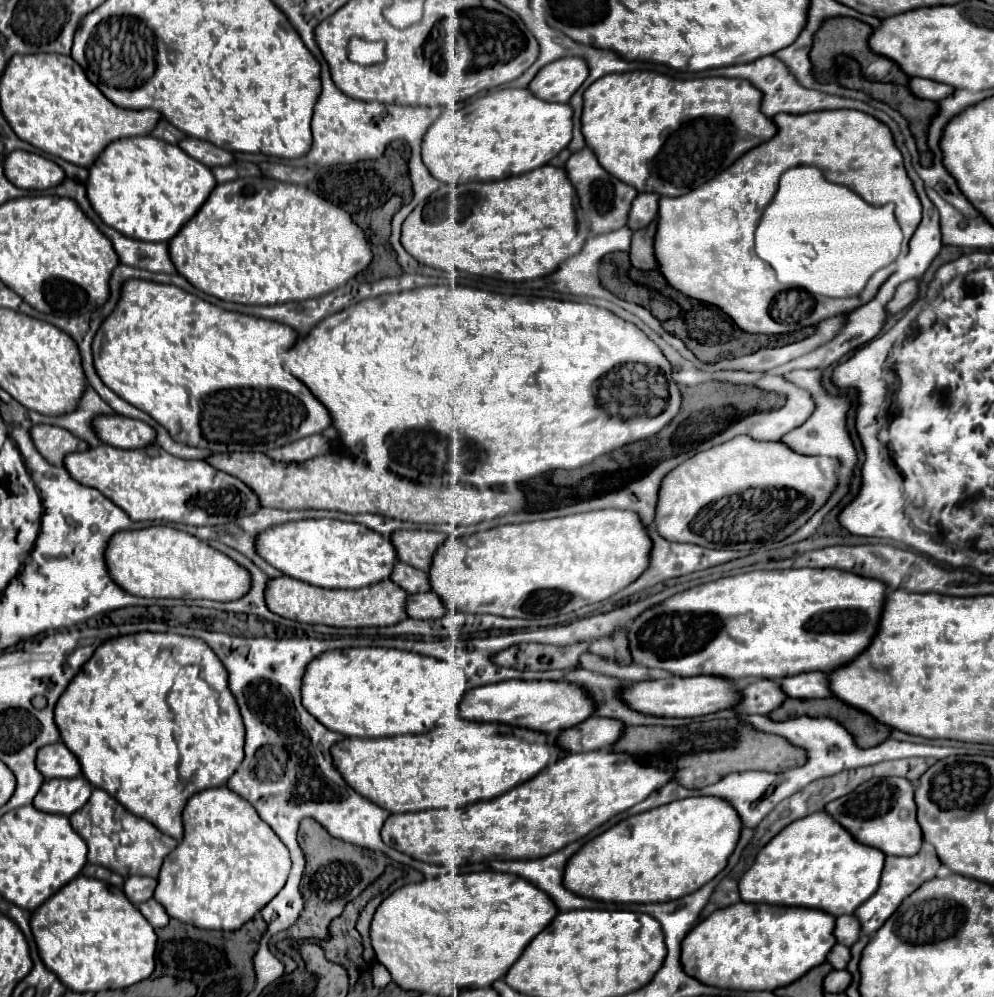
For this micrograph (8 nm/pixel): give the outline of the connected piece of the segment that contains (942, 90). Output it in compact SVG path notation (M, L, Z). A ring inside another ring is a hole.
M910 78L908 88L914 96L924 98L924 100L940 100L940 98L946 98L948 94L954 92L948 84L934 82L934 80L928 80L928 78Z

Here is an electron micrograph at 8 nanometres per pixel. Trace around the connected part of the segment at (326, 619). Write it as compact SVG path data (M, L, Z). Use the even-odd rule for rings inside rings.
M278 576L268 580L264 590L264 600L270 612L304 624L326 624L338 628L364 628L364 626L392 626L406 618L402 604L406 604L406 592L390 580L382 584L364 586L358 590L326 590L300 580L290 580L290 576Z

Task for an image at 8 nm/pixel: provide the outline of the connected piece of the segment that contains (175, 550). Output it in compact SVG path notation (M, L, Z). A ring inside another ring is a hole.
M170 526L118 532L108 540L104 558L110 578L128 594L170 594L172 598L228 602L234 598L216 596L244 596L246 588L250 588L250 574L242 566L206 542Z

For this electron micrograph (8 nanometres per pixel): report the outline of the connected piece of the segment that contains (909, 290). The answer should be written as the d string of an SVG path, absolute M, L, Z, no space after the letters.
M908 280L908 282L904 282L904 284L900 284L896 288L894 298L890 300L890 304L886 304L886 312L888 314L896 314L896 312L904 310L906 306L910 306L916 298L918 298L918 282L916 280Z

